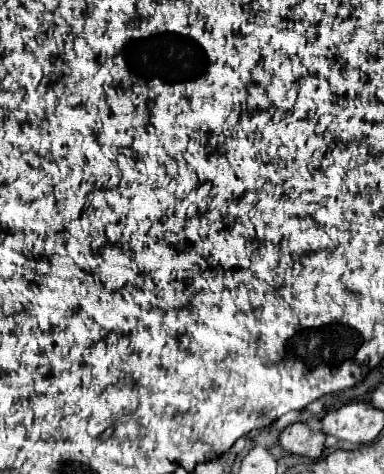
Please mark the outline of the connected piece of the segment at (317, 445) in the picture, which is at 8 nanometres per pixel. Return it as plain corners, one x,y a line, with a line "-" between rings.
304,422
290,424
278,436
278,442
286,452
292,452
298,456
308,456
308,458
322,456
324,440
326,440
326,434
322,430
312,430

